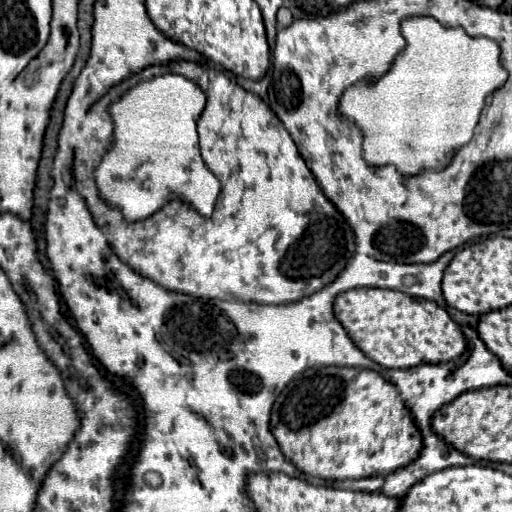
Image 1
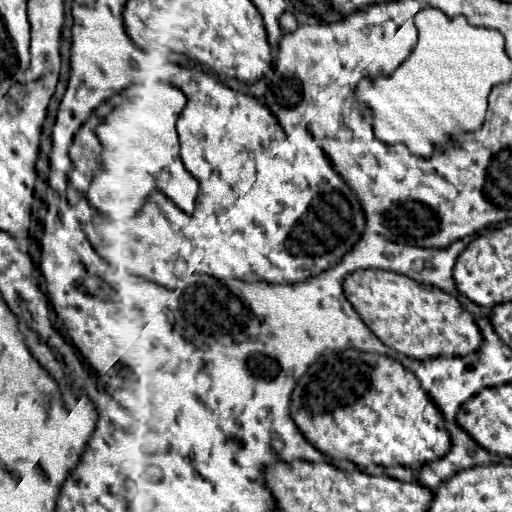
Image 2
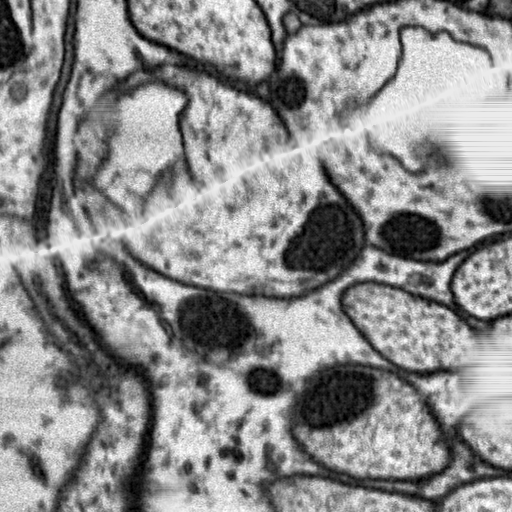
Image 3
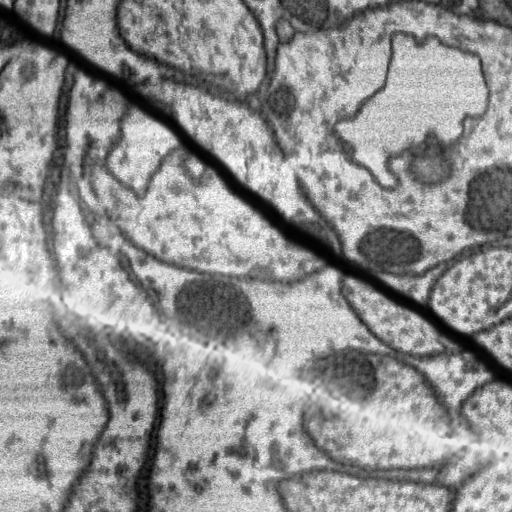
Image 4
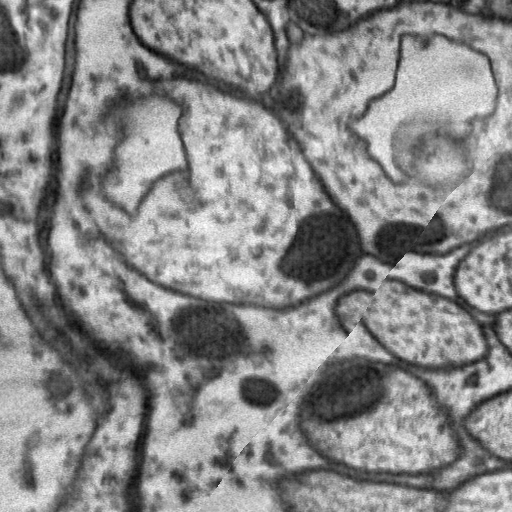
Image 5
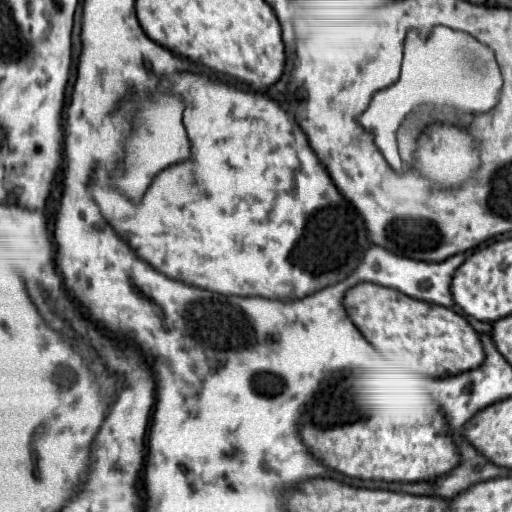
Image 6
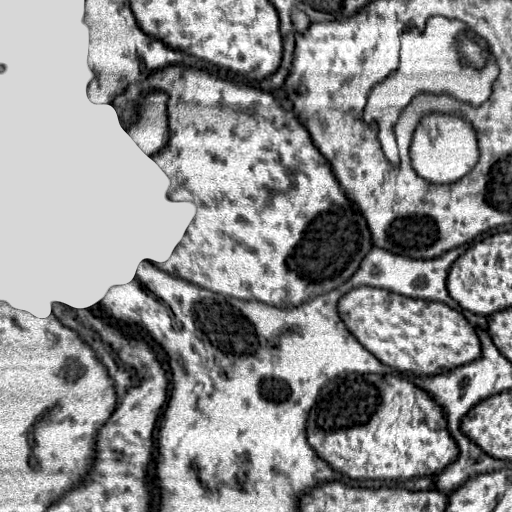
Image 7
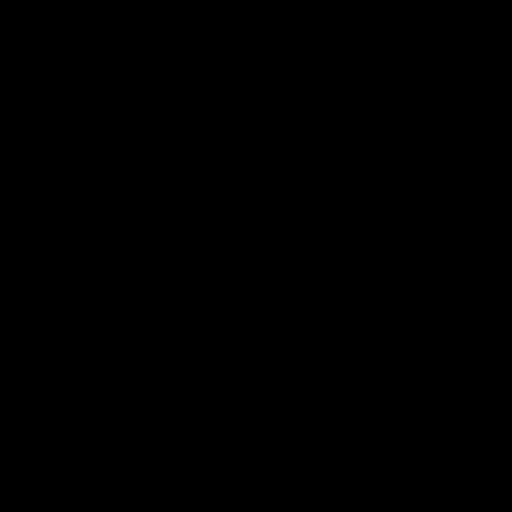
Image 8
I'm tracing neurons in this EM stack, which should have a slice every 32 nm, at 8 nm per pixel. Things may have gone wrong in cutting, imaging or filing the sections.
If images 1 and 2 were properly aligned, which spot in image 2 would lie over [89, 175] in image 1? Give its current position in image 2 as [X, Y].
[79, 197]

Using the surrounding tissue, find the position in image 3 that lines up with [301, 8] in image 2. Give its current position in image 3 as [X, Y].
[303, 8]

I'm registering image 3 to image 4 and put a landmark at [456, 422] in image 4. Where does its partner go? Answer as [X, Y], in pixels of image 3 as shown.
[457, 439]

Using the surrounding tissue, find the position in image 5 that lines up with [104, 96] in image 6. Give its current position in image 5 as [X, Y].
[99, 104]

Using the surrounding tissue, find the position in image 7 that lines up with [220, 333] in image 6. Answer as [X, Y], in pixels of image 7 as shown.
[225, 336]

